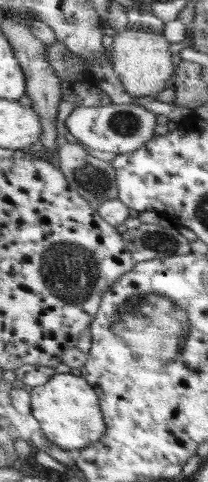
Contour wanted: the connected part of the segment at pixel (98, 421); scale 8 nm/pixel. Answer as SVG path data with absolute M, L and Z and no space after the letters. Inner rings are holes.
M72 372L56 374L46 385L33 388L33 414L39 419L45 434L64 449L80 451L91 448L94 444L107 435L108 422L103 412L101 399L95 386L83 375L75 375Z

